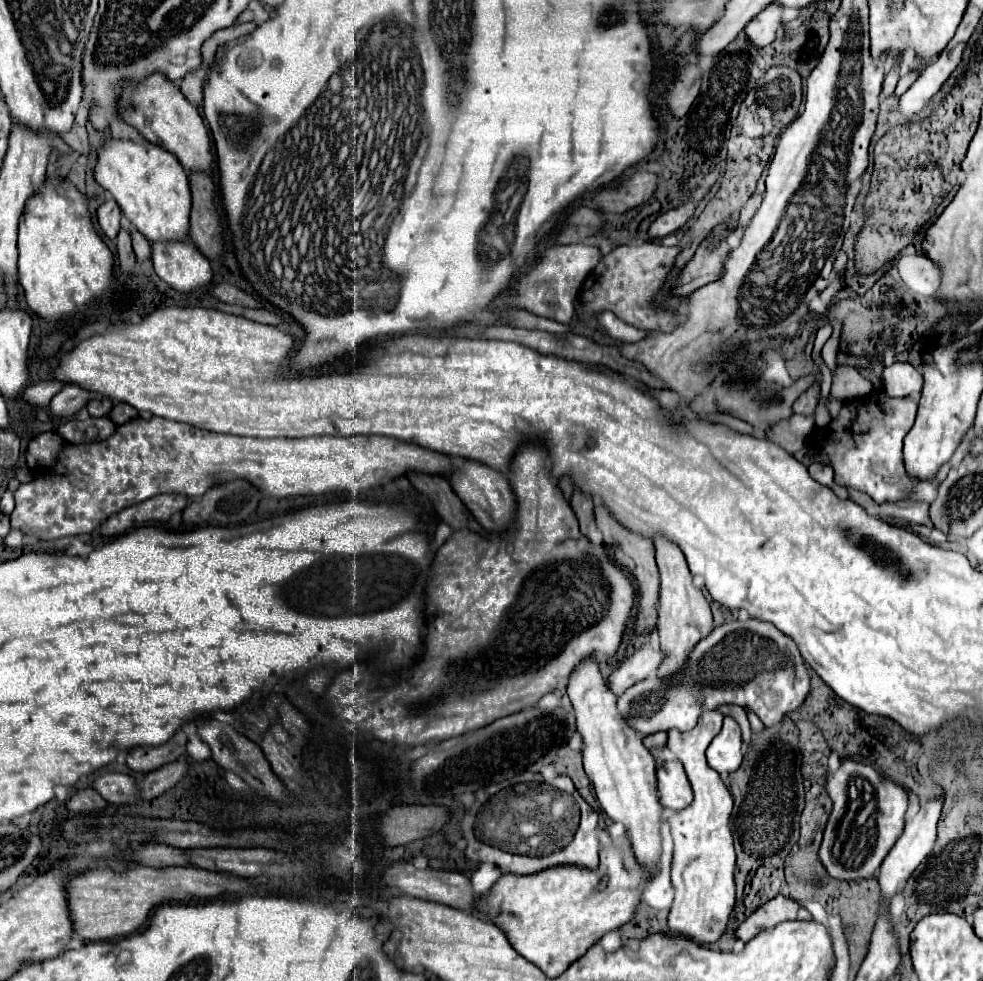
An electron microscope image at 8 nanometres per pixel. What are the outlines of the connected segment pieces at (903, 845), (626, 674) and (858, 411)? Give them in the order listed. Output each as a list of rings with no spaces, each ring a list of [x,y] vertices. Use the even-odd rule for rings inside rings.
[[[930,800],[926,804],[920,806],[920,812],[906,822],[906,828],[902,832],[902,836],[898,838],[898,842],[892,846],[890,854],[886,856],[886,860],[880,866],[878,872],[878,882],[882,886],[882,894],[886,904],[890,902],[890,898],[898,892],[902,892],[906,880],[910,878],[910,874],[916,870],[916,866],[930,854],[930,848],[934,848],[936,842],[936,824],[940,818],[940,810],[942,810],[942,800]]]
[[[644,644],[630,658],[616,664],[614,672],[608,678],[608,684],[610,684],[612,692],[616,696],[620,696],[622,692],[626,692],[636,682],[654,674],[658,670],[662,658],[664,658],[664,654],[660,652],[660,648],[656,644]]]
[[[858,368],[860,376],[872,382],[874,390],[866,398],[844,402],[838,418],[830,422],[826,428],[818,428],[812,438],[816,446],[828,456],[830,466],[834,468],[836,476],[834,482],[866,492],[870,498],[876,502],[892,502],[892,500],[902,500],[912,494],[914,486],[918,480],[914,480],[906,468],[904,468],[904,458],[902,458],[902,440],[910,432],[914,424],[914,414],[916,414],[916,400],[908,398],[890,398],[878,386],[876,374],[870,368]],[[834,434],[838,434],[838,444]]]

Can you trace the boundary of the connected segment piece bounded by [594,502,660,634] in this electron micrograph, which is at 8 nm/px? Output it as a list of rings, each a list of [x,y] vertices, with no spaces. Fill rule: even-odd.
[[[596,502],[594,512],[596,512],[598,530],[604,534],[604,544],[614,550],[616,564],[628,568],[632,572],[632,576],[636,578],[636,582],[638,582],[640,604],[638,604],[638,614],[636,614],[636,620],[634,620],[634,628],[638,630],[638,634],[652,634],[654,628],[656,628],[656,614],[658,614],[656,612],[656,602],[658,602],[658,588],[660,588],[658,568],[656,568],[656,562],[654,562],[654,542],[652,540],[644,540],[642,536],[622,528],[600,502]]]

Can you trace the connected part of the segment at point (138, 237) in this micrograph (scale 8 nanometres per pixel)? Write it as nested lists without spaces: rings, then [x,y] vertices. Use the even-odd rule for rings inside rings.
[[[130,228],[130,236],[132,236],[132,248],[134,248],[136,258],[138,258],[138,260],[148,260],[150,254],[152,254],[150,242],[148,242],[136,228]]]

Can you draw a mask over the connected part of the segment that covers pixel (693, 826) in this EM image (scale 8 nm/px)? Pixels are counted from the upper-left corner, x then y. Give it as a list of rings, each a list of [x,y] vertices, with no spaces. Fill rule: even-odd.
[[[706,710],[698,718],[698,724],[690,732],[668,732],[668,750],[684,764],[686,776],[694,790],[694,800],[680,812],[668,818],[674,838],[674,860],[672,860],[672,886],[676,890],[674,904],[670,908],[668,926],[670,932],[692,938],[700,944],[716,942],[728,924],[734,910],[734,844],[730,832],[730,814],[734,800],[730,790],[722,782],[720,774],[714,772],[706,762],[706,748],[722,728],[722,714]]]

